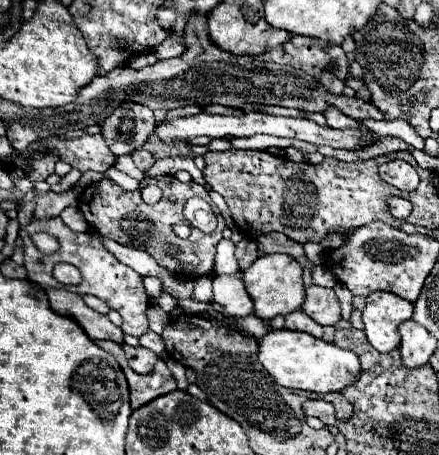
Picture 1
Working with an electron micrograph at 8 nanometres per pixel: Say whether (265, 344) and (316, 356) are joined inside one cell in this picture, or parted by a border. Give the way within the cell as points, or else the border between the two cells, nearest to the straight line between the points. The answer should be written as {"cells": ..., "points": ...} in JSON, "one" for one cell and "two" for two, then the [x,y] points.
{"cells":"one","points":[[295,355]]}

